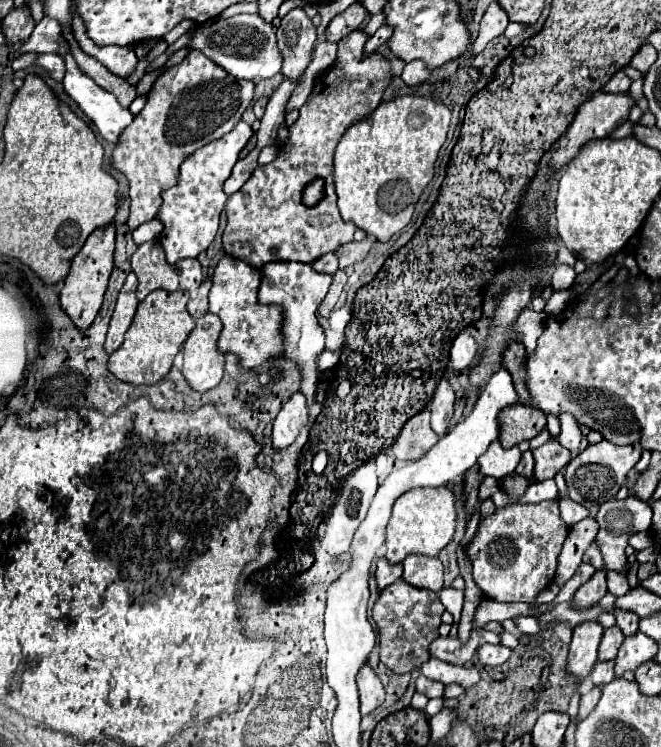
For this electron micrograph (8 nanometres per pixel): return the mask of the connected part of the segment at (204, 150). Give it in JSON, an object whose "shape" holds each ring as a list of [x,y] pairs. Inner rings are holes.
{"shape":[[[239,121],[227,135],[223,135],[217,141],[211,141],[209,145],[201,147],[191,157],[187,157],[181,165],[177,183],[165,189],[163,205],[159,207],[155,219],[163,223],[163,231],[157,241],[161,243],[169,265],[181,259],[189,259],[189,257],[193,259],[201,251],[207,251],[207,247],[211,245],[219,229],[221,211],[227,201],[223,183],[231,175],[231,169],[239,159],[239,151],[247,145],[251,135],[253,135],[251,125],[245,121]]]}

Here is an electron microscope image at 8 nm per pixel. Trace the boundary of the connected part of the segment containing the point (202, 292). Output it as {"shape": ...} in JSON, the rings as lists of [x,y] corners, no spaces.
{"shape":[[[205,279],[201,283],[201,287],[197,289],[197,293],[189,299],[187,309],[189,309],[189,315],[193,319],[199,319],[199,317],[203,317],[207,313],[207,293],[209,293],[209,289],[211,289],[211,281]]]}

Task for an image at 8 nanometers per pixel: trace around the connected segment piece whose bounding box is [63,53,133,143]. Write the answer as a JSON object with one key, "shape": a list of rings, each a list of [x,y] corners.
{"shape":[[[65,53],[63,59],[65,59],[63,91],[93,121],[93,125],[97,127],[105,141],[117,143],[119,133],[133,121],[133,115],[127,109],[123,109],[111,93],[107,93],[91,77],[81,73],[71,53]]]}

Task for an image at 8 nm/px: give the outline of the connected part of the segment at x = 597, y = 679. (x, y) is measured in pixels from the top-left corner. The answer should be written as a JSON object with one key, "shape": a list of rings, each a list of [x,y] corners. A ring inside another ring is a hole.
{"shape":[[[605,661],[605,663],[597,663],[595,667],[593,667],[593,671],[591,671],[591,681],[593,681],[593,685],[599,685],[599,687],[603,687],[603,685],[607,685],[607,683],[611,683],[615,677],[613,677],[613,661]]]}

